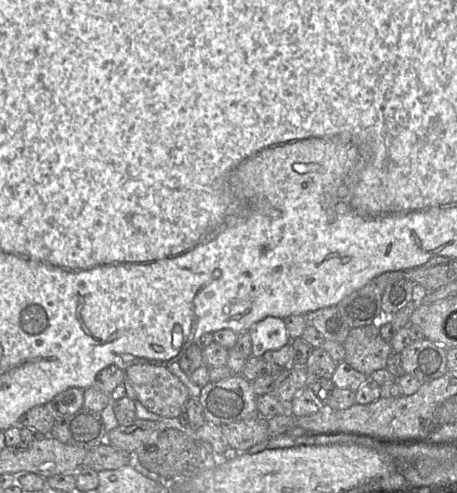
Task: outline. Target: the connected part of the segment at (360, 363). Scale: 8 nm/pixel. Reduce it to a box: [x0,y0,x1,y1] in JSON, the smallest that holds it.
[343,324,392,376]

